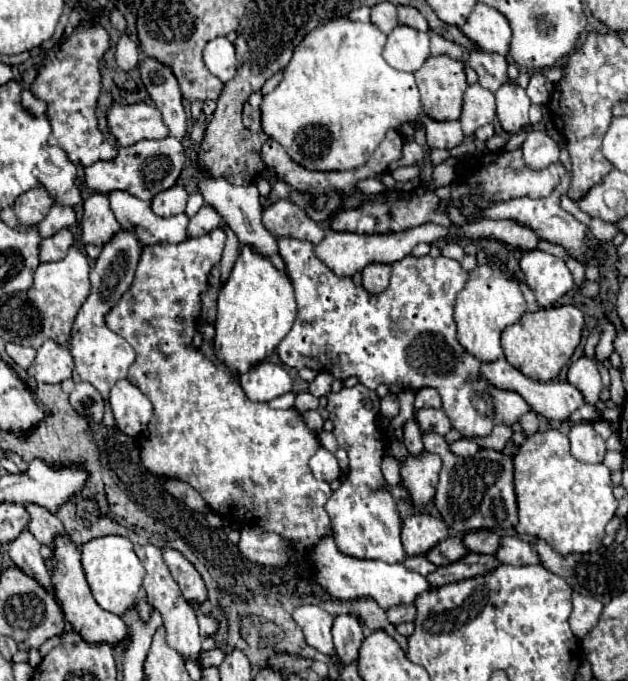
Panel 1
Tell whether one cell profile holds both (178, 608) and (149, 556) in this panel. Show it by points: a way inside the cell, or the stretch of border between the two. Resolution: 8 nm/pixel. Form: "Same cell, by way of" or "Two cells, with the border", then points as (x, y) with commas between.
Same cell, by way of (177, 611), (165, 611)

